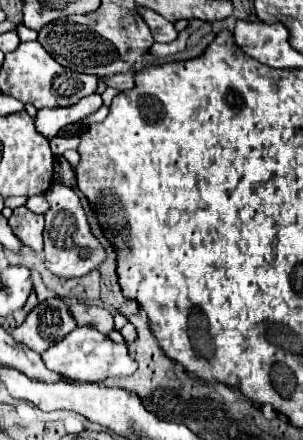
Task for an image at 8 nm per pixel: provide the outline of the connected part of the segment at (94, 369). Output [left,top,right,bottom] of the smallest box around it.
[42,327,138,383]

